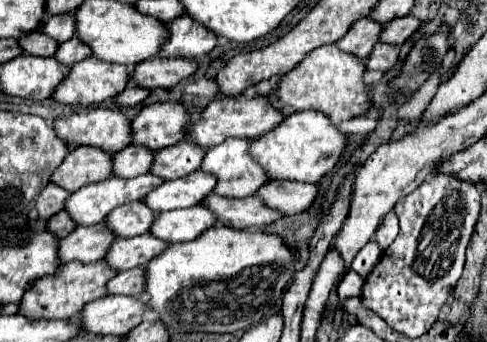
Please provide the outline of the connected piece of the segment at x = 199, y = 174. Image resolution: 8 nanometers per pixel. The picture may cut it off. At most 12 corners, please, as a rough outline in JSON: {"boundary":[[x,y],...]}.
{"boundary":[[204,171],[164,181],[144,197],[156,213],[194,207],[214,189]]}

